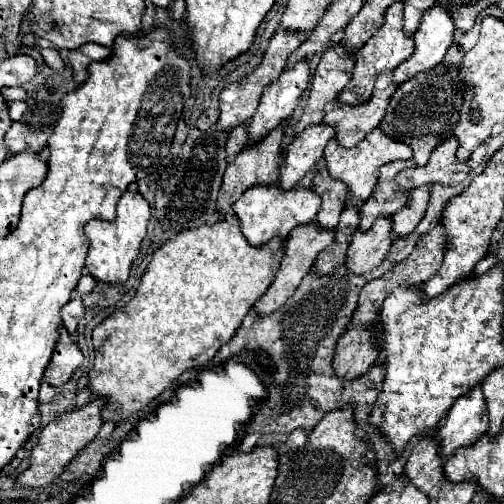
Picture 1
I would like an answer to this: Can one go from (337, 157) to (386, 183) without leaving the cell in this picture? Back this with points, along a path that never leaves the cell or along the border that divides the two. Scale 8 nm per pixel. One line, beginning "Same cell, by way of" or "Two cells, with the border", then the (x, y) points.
Two cells, with the border (364, 202), (372, 195), (379, 178), (379, 169), (384, 164), (398, 160), (413, 159)

